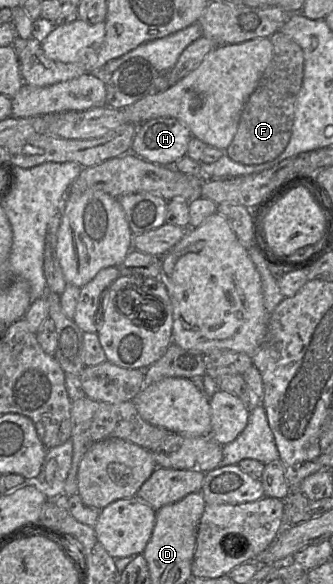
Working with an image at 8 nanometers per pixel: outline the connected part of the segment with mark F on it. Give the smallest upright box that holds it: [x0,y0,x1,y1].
[225,31,304,165]

